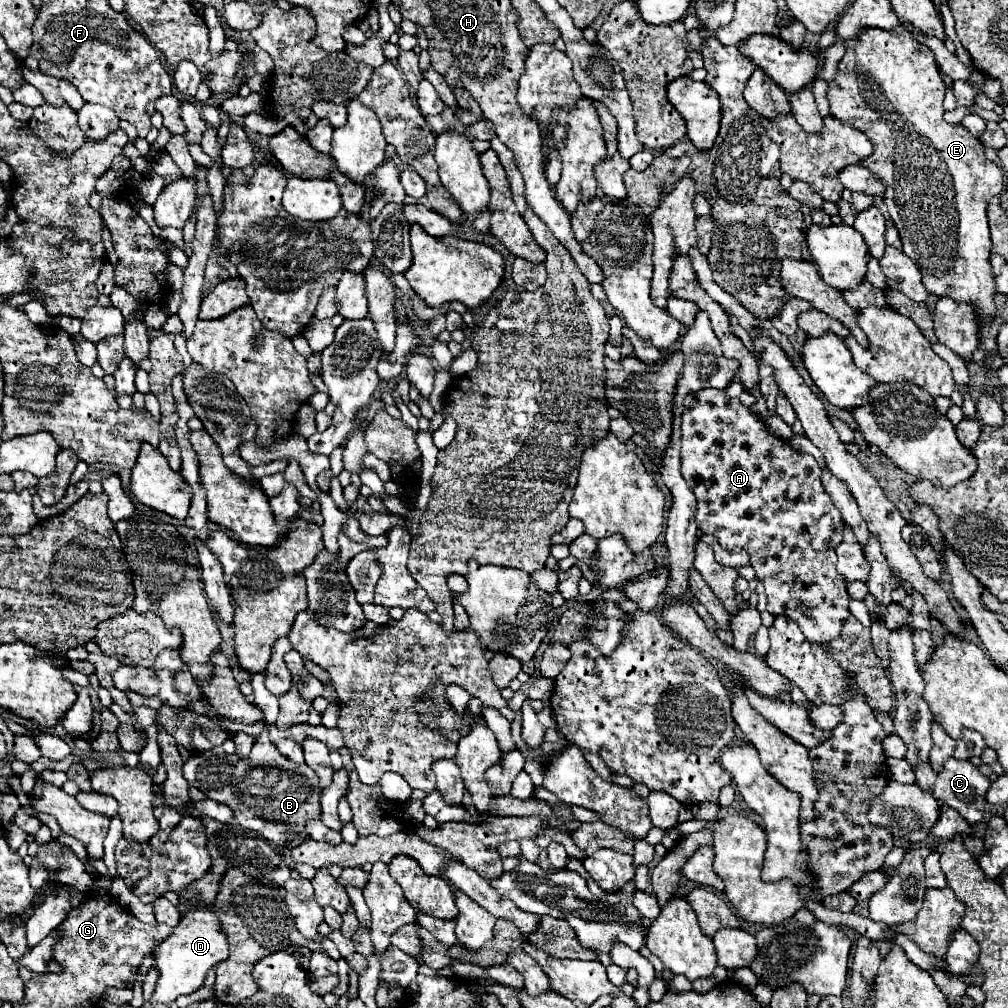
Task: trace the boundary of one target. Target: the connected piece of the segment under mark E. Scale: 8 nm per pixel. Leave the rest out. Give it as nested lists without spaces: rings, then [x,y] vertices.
[[[895,26],[891,30],[879,30],[879,28],[867,28],[863,32],[859,32],[859,40],[857,42],[851,42],[847,44],[847,54],[841,58],[839,66],[837,66],[837,76],[829,82],[829,90],[827,90],[827,100],[829,100],[829,106],[831,106],[831,114],[861,130],[873,144],[873,154],[863,160],[861,164],[865,168],[869,168],[875,176],[879,176],[885,186],[887,186],[887,192],[883,196],[887,208],[889,208],[889,216],[895,224],[895,228],[899,230],[901,234],[901,242],[903,242],[903,252],[919,266],[921,274],[923,274],[923,286],[927,288],[929,294],[935,294],[935,296],[949,296],[953,298],[955,302],[969,302],[975,306],[977,314],[979,314],[979,320],[981,320],[981,326],[991,322],[993,320],[993,312],[995,312],[995,304],[993,304],[993,296],[995,296],[995,280],[991,280],[991,266],[989,266],[989,256],[991,256],[991,236],[989,236],[989,228],[987,228],[987,200],[995,194],[1001,194],[1003,192],[1003,170],[993,164],[991,160],[985,158],[983,154],[983,146],[981,142],[969,132],[965,130],[965,126],[961,124],[947,124],[943,120],[943,98],[945,98],[945,84],[939,76],[939,68],[937,68],[937,62],[935,62],[935,56],[933,52],[921,44],[905,26]]]

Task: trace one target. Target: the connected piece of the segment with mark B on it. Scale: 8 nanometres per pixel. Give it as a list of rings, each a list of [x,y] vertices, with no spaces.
[[[267,734],[255,740],[249,758],[225,754],[225,750],[217,746],[211,752],[193,754],[183,764],[183,774],[187,782],[205,792],[207,798],[229,806],[241,828],[261,834],[275,846],[295,848],[303,844],[309,840],[307,822],[321,818],[319,776],[307,768],[307,764],[289,762]]]

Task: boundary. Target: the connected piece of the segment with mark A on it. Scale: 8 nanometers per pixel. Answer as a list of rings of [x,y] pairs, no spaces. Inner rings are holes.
[[[705,388],[699,392],[693,392],[691,396],[685,396],[685,412],[683,412],[683,424],[681,424],[681,474],[687,480],[689,488],[693,490],[695,498],[697,498],[697,524],[699,530],[703,534],[713,534],[717,538],[717,542],[723,548],[735,548],[741,546],[749,558],[751,558],[751,566],[757,572],[757,578],[763,582],[765,586],[765,594],[767,594],[767,612],[773,616],[789,616],[791,620],[797,622],[797,626],[801,628],[801,632],[807,636],[807,640],[811,642],[829,642],[839,638],[841,634],[841,626],[843,622],[851,616],[849,614],[849,594],[845,588],[845,580],[843,576],[839,576],[839,572],[835,570],[835,546],[841,542],[841,534],[843,534],[843,518],[839,516],[839,510],[835,508],[835,504],[831,504],[831,498],[823,492],[823,484],[819,480],[819,464],[815,462],[815,458],[811,454],[799,452],[795,448],[791,448],[791,444],[783,438],[773,436],[767,426],[763,424],[763,420],[747,406],[743,406],[737,398],[729,398],[725,392],[719,392],[715,388]]]

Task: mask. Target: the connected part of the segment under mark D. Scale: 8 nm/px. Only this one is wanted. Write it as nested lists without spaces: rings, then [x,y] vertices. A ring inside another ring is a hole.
[[[195,908],[181,916],[179,924],[175,926],[173,936],[161,942],[159,952],[155,956],[155,964],[159,968],[159,982],[153,992],[151,1004],[169,1004],[175,1002],[181,994],[191,994],[203,986],[207,972],[217,966],[219,962],[229,958],[227,938],[221,932],[219,918],[213,914],[211,908]]]

